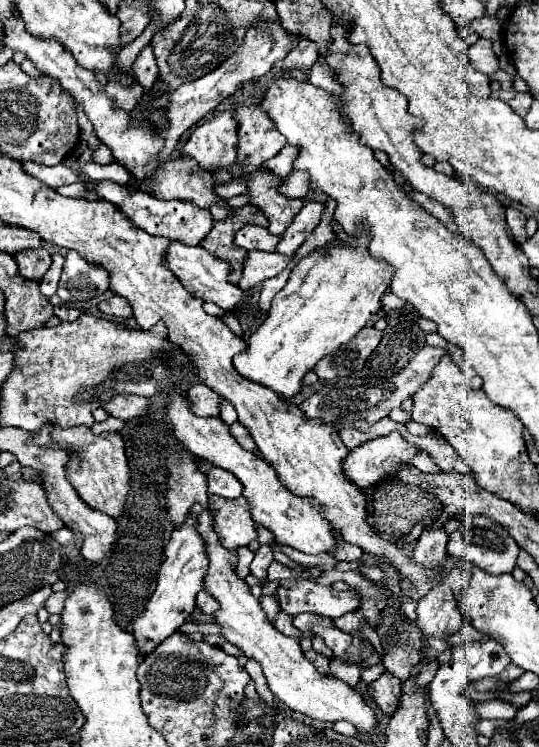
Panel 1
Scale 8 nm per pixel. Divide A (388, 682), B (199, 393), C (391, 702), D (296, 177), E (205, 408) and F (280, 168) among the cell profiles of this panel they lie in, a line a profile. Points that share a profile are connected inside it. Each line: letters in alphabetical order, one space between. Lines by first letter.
A C
B E
D
F

